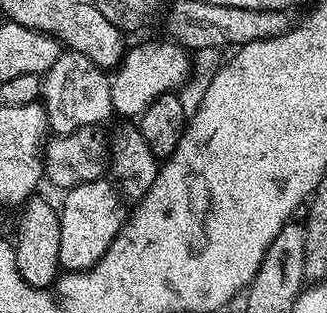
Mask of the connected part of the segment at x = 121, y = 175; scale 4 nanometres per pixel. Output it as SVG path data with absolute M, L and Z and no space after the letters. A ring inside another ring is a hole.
M133 124L119 131L108 145L108 168L105 174L74 189L65 190L60 204L60 266L66 271L90 269L112 247L112 239L124 226L148 187L158 174L159 158L148 151L148 143Z

